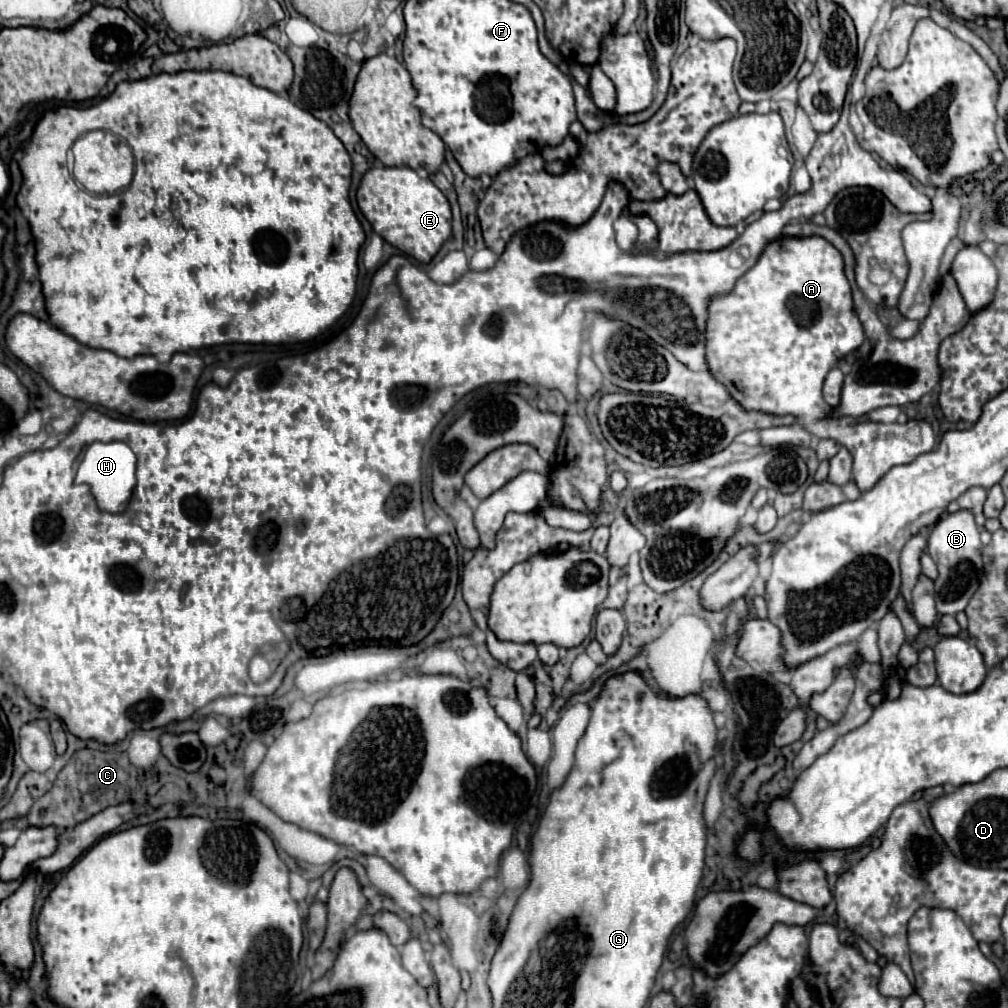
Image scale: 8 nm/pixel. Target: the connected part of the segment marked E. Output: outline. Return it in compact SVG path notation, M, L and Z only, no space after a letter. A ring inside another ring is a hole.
M407 166L371 168L357 190L357 204L373 230L391 246L427 264L451 236L451 206L445 194L429 180Z

